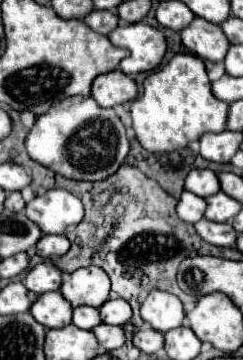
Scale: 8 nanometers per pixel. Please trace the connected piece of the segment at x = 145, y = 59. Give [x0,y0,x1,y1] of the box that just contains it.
[107,21,167,75]

